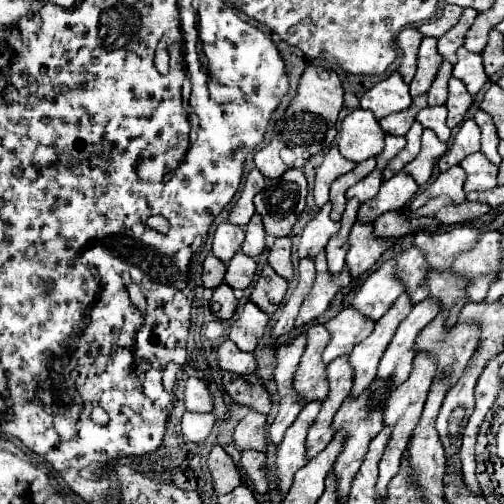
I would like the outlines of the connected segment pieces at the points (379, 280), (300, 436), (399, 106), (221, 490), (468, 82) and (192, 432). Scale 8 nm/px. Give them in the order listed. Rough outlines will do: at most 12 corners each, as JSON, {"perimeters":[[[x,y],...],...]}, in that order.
{"perimeters":[[[393,259],[365,279],[351,305],[379,321],[405,287]],[[323,401],[307,403],[279,445],[283,495],[307,465],[305,435]],[[395,71],[363,97],[375,119],[411,105],[409,85]],[[221,445],[209,455],[217,495],[243,481],[237,465]],[[465,47],[459,61],[453,77],[461,79],[471,95],[487,81],[483,59]],[[185,413],[183,437],[205,443],[217,417],[213,413]]]}

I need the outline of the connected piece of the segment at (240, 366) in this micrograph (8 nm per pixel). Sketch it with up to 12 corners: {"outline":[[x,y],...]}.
{"outline":[[229,339],[215,347],[219,367],[237,375],[257,369],[253,353]]}

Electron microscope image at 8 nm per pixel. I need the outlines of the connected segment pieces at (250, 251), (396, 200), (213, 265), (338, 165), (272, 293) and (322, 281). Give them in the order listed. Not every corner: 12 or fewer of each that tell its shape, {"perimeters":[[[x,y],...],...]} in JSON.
{"perimeters":[[[253,215],[245,229],[243,253],[257,257],[265,251],[261,215]],[[405,171],[383,181],[375,199],[359,207],[361,221],[403,209],[419,185]],[[215,255],[203,263],[203,285],[219,287],[227,267]],[[335,145],[327,151],[315,175],[315,203],[329,201],[329,187],[355,163],[339,155]],[[271,265],[261,269],[251,301],[273,315],[287,291],[287,281]],[[325,251],[315,257],[317,279],[301,305],[295,327],[307,325],[329,307],[351,281],[347,265],[329,275]]]}

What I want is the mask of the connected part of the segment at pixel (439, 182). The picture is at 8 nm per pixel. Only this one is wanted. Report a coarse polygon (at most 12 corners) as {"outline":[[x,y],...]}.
{"outline":[[451,167],[409,205],[415,211],[437,195],[465,201],[465,171]]}

